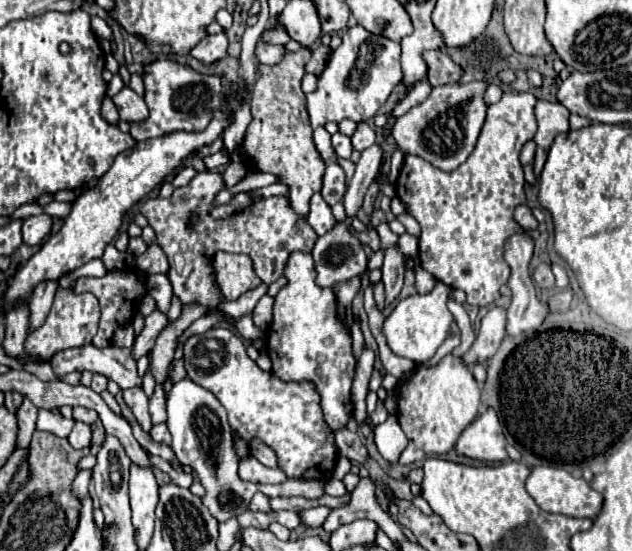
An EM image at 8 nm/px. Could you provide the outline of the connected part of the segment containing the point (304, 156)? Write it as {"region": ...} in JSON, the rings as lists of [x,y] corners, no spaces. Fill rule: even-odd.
{"region":[[[301,48],[297,52],[289,52],[279,64],[275,66],[259,66],[259,76],[251,94],[251,124],[245,130],[245,138],[243,138],[243,150],[247,154],[245,158],[245,166],[249,170],[257,170],[257,172],[269,172],[277,176],[277,182],[287,184],[289,192],[287,198],[291,200],[291,208],[295,212],[299,212],[299,216],[307,218],[307,204],[311,200],[311,196],[315,192],[321,190],[321,180],[323,180],[323,172],[325,172],[325,162],[321,160],[319,152],[315,150],[313,144],[313,128],[309,124],[309,114],[305,108],[305,94],[301,90],[301,78],[305,74],[305,64],[311,58],[311,52],[307,48]]]}

